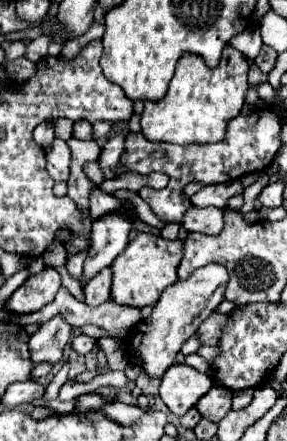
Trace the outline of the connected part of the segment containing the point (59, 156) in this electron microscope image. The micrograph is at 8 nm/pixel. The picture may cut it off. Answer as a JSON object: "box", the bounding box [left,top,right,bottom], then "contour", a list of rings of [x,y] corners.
{"box":[46,139,70,181],"contour":[[[54,139],[52,143],[52,151],[46,155],[46,167],[48,167],[48,173],[54,177],[54,181],[60,181],[60,179],[68,179],[68,173],[70,173],[70,149],[64,141],[60,139]]]}

